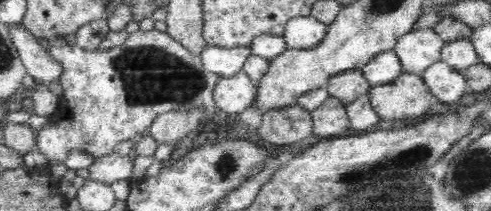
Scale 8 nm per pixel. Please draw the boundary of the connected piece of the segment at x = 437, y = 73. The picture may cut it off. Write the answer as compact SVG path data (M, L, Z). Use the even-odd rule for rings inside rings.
M442 61L430 65L422 77L437 105L456 103L466 91L466 78Z

